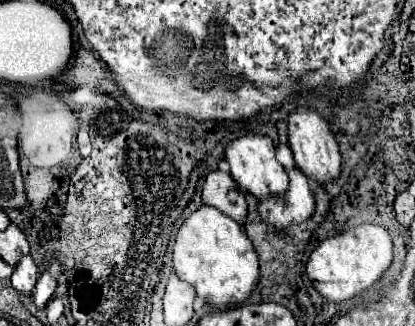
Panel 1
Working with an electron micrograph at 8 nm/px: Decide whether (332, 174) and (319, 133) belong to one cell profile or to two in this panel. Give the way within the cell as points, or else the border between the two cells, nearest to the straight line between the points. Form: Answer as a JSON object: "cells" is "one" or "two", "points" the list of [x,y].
{"cells":"one","points":[[333,173],[327,162]]}

